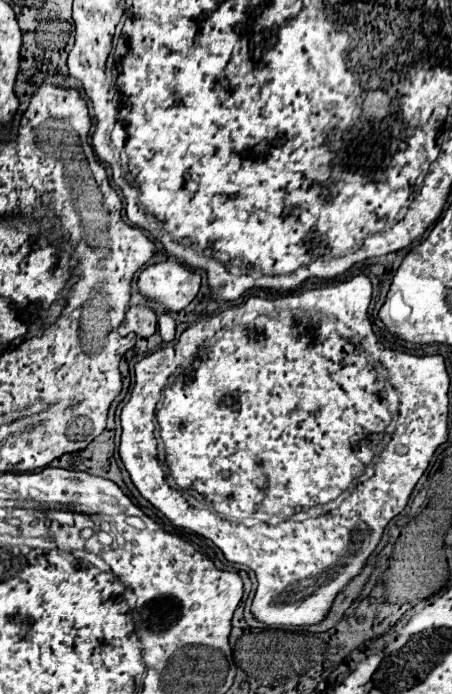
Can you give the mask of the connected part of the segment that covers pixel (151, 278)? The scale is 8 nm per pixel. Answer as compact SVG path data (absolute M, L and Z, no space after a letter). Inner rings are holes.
M174 258L148 266L140 278L138 288L148 302L158 302L172 312L184 310L200 290L200 274L188 270Z

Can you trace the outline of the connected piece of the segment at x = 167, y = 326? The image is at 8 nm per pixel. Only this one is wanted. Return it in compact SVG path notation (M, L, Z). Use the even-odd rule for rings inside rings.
M162 314L158 318L158 330L160 330L164 342L172 342L174 340L174 332L176 332L176 324L168 314Z

